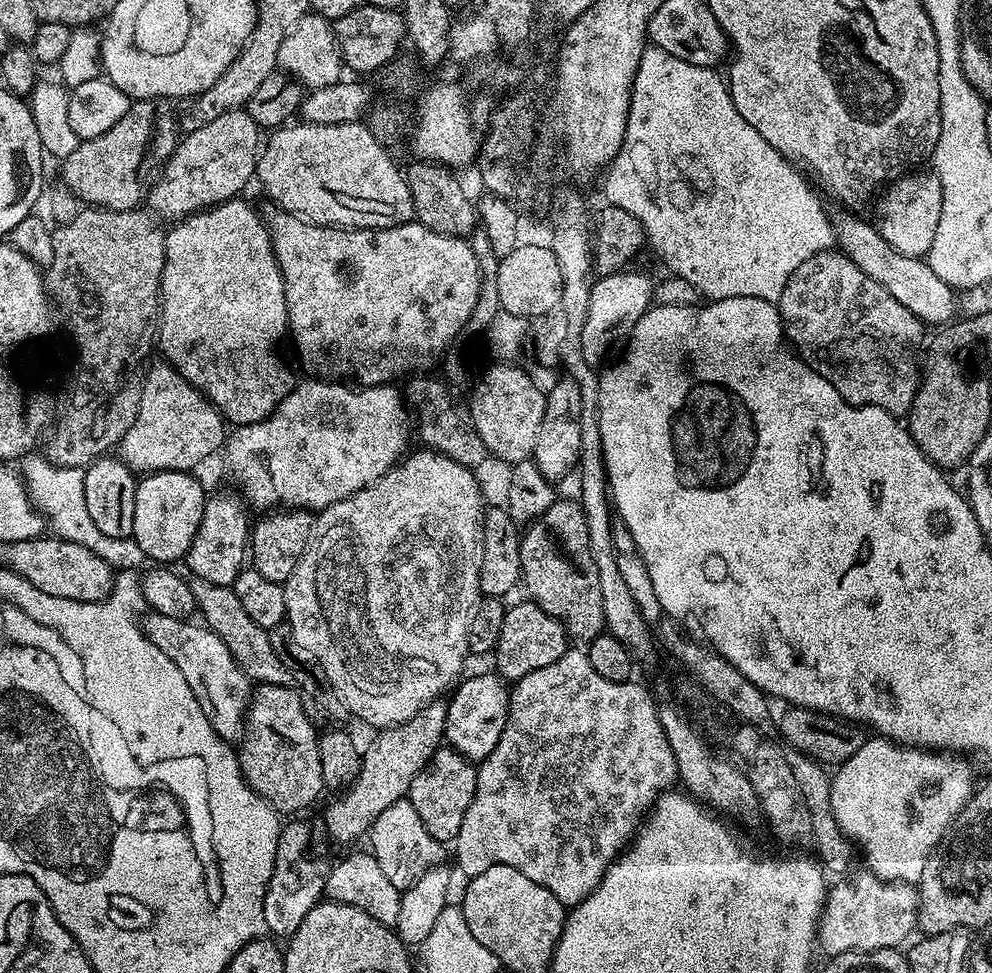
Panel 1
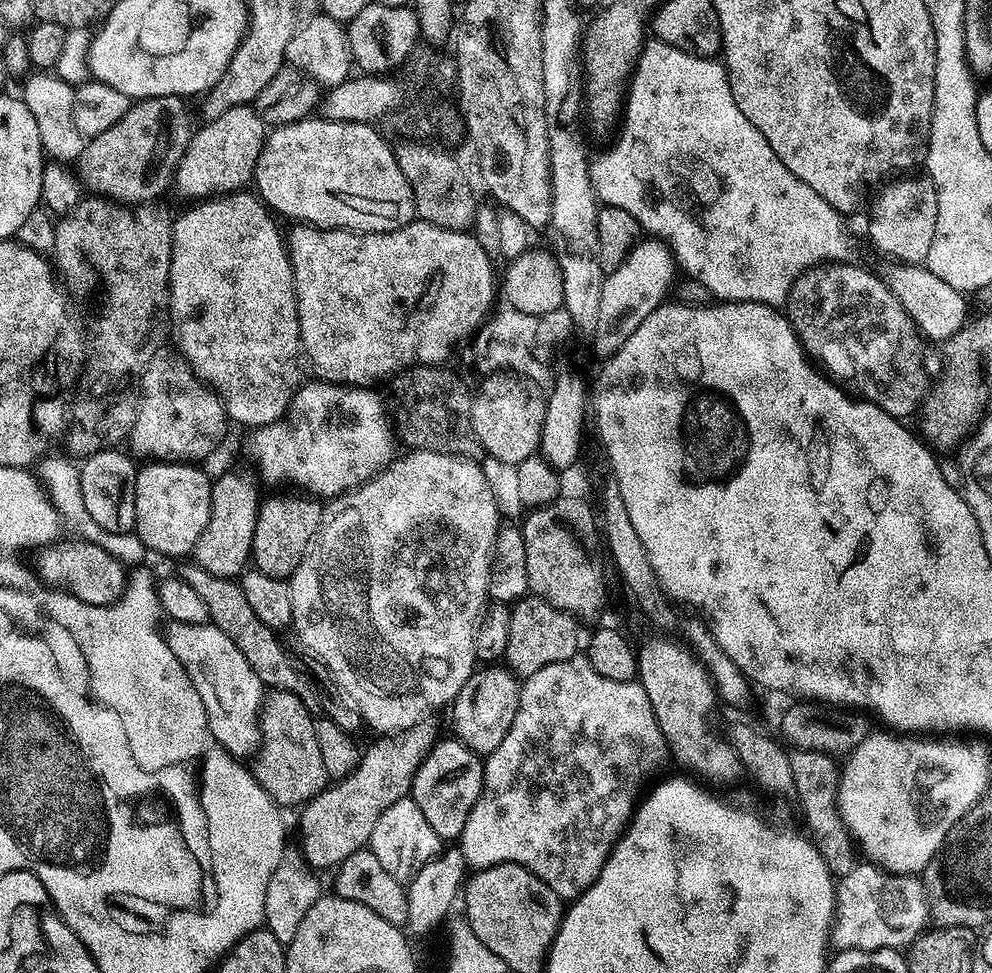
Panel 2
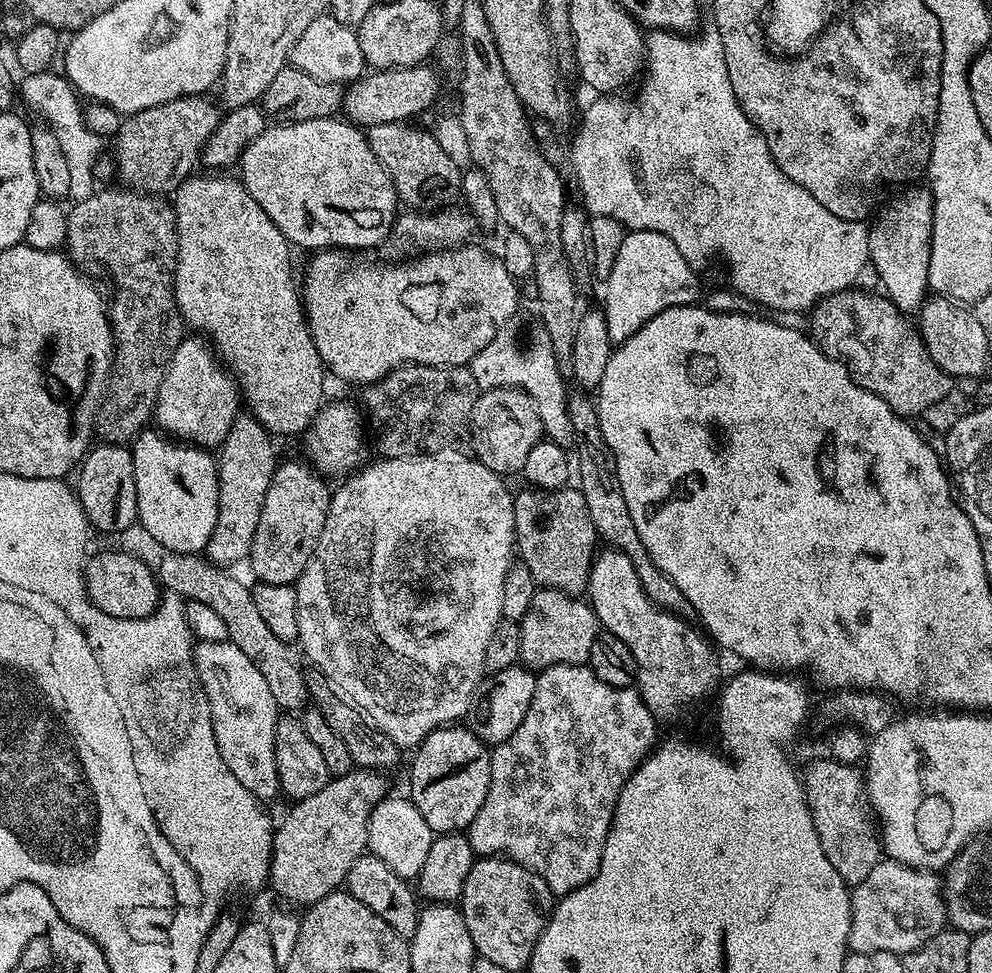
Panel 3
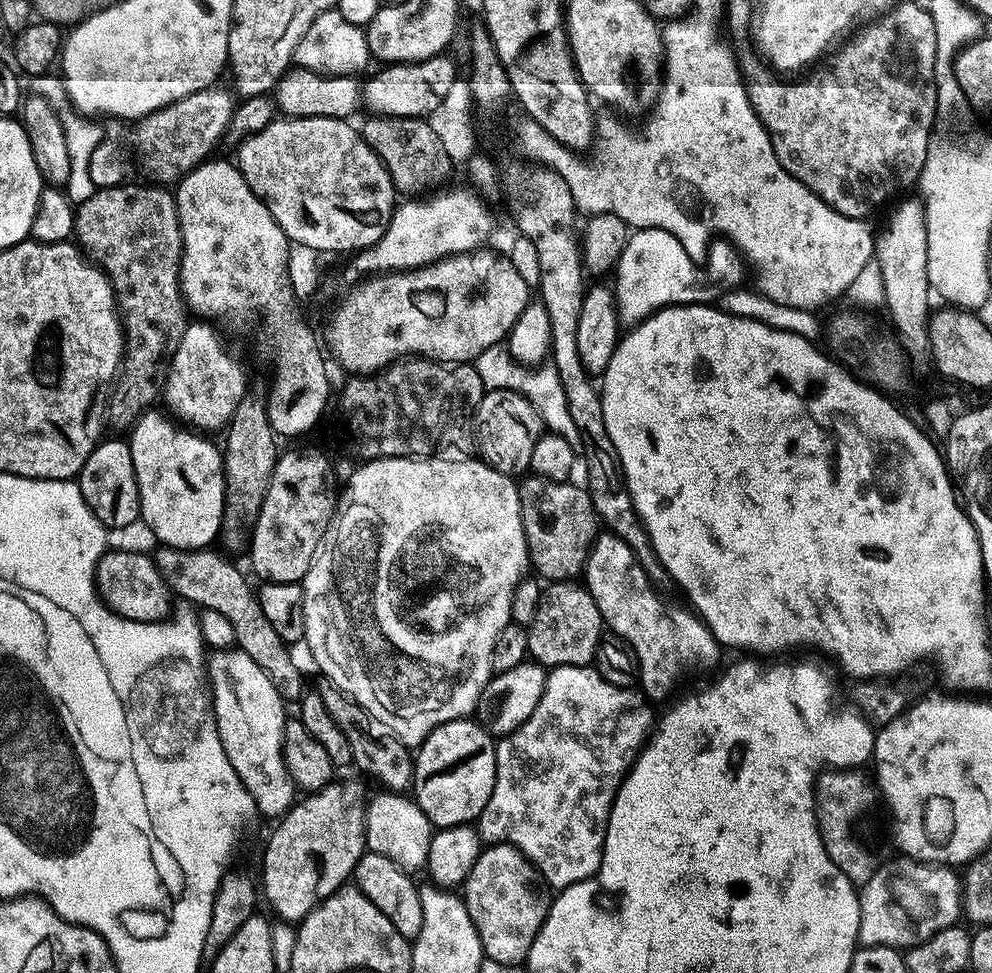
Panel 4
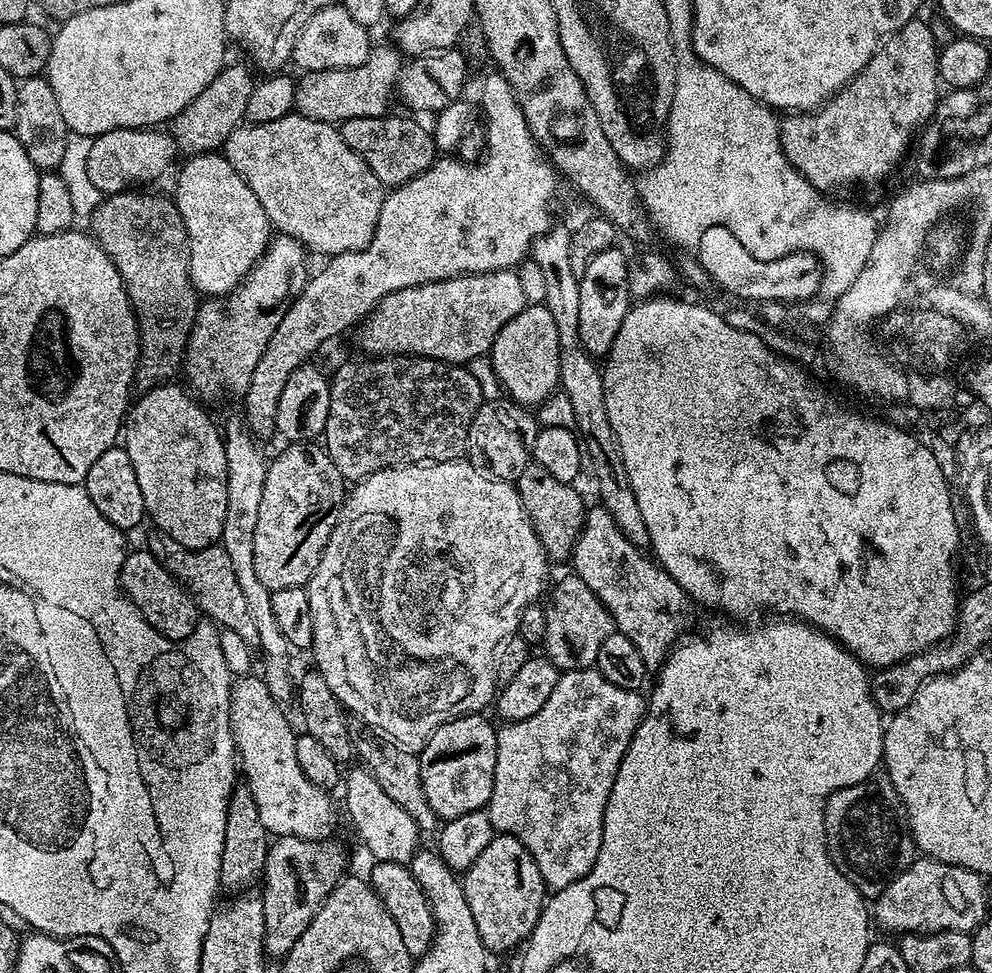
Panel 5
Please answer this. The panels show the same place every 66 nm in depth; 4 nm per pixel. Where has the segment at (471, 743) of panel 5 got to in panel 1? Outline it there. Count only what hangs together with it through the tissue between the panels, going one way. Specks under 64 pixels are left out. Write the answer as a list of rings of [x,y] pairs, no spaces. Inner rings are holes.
[[[441,746],[429,760],[428,765],[416,772],[407,799],[418,810],[422,826],[435,840],[443,845],[455,841],[458,830],[462,830],[462,818],[476,796],[477,765],[449,746]]]

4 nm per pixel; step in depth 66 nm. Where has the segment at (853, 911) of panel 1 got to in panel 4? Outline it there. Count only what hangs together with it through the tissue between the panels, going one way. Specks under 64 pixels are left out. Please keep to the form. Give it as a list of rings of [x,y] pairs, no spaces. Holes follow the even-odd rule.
[[[911,858],[893,859],[884,864],[859,889],[860,897],[860,944],[870,948],[895,948],[907,950],[926,942],[938,930],[957,927],[961,923],[962,913],[965,911],[962,880],[959,875],[955,876],[951,867],[943,864],[926,864],[922,860]]]

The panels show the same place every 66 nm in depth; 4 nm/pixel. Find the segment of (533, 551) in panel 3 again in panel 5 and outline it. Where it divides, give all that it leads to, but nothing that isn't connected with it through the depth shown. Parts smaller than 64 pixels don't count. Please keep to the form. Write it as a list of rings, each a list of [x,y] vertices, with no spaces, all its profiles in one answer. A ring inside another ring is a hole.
[[[529,462],[526,470],[514,482],[516,493],[520,496],[520,504],[524,507],[524,515],[532,523],[534,534],[538,534],[538,542],[542,542],[544,552],[549,561],[567,561],[576,548],[576,539],[584,529],[586,503],[580,497],[579,487],[558,482],[547,470],[542,470],[534,462]]]

